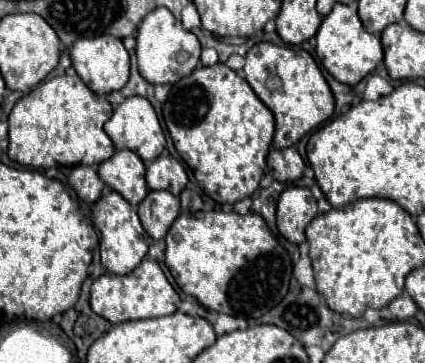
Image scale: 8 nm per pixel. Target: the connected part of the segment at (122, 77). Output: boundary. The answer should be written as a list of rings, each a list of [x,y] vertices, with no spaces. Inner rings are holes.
[[[99,35],[93,39],[77,39],[71,47],[71,63],[83,83],[97,95],[107,95],[111,91],[123,89],[129,79],[129,53],[121,39],[113,35]]]

